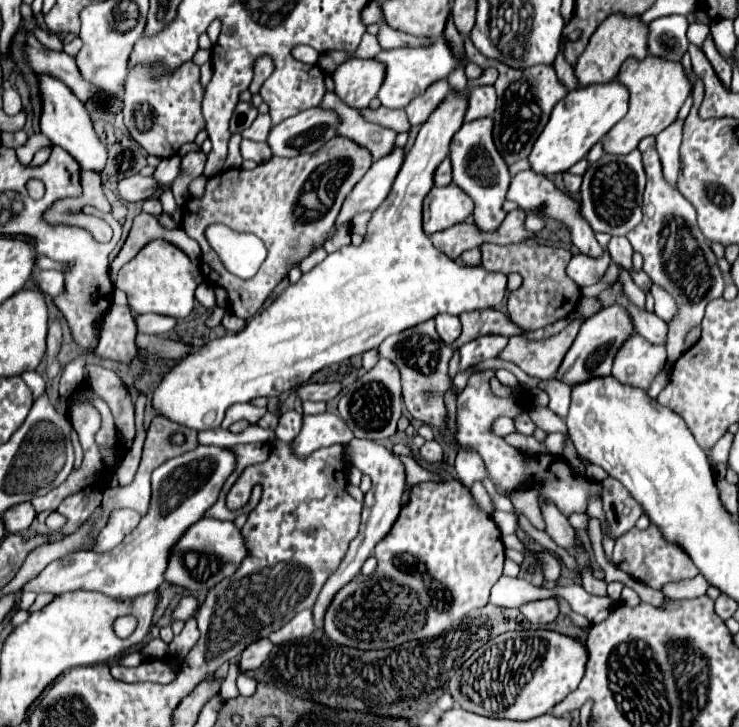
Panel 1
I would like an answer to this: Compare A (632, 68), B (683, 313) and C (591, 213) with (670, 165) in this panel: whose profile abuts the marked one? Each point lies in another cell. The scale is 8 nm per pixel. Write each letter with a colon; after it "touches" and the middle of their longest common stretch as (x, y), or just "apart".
A: touches (666, 127)
B: touches (661, 164)
C: apart

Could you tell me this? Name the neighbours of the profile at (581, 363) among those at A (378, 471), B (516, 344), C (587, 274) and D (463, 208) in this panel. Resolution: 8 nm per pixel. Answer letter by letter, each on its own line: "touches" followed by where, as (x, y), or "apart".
A: apart
B: touches (568, 349)
C: apart
D: apart

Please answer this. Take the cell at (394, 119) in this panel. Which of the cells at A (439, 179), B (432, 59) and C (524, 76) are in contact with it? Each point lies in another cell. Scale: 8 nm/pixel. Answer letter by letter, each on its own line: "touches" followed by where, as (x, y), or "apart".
A: apart
B: touches (392, 108)
C: apart

